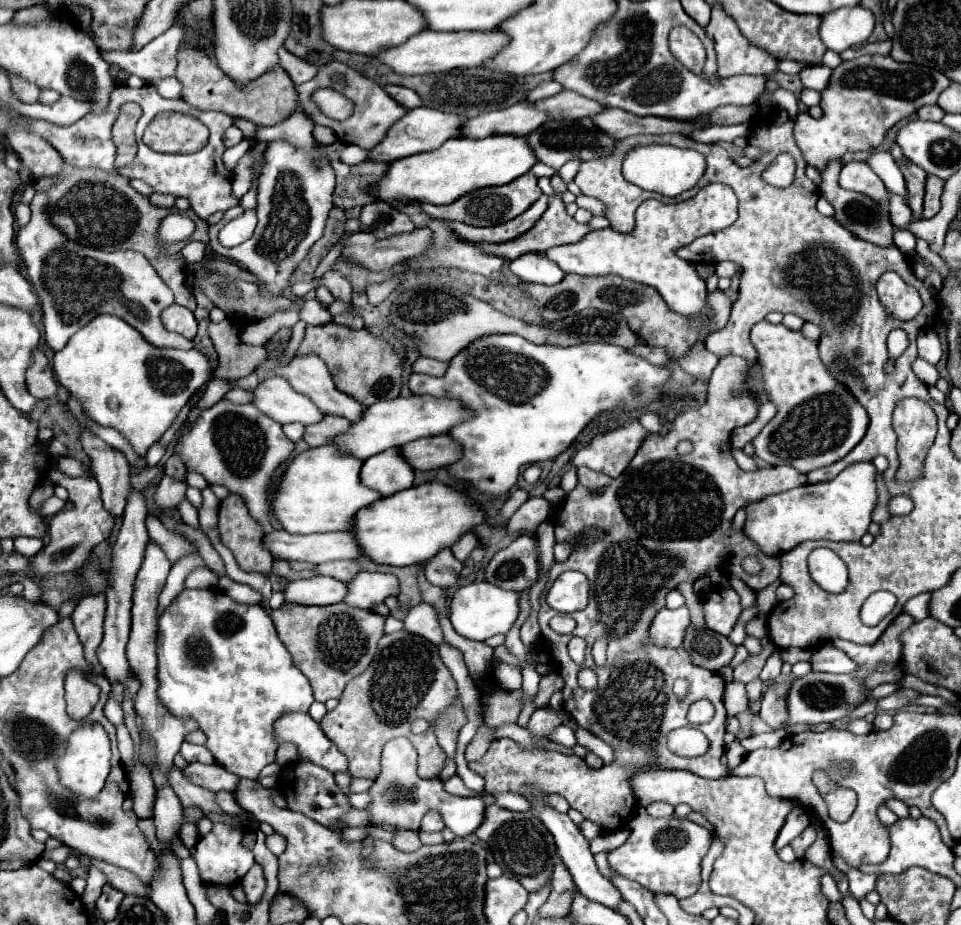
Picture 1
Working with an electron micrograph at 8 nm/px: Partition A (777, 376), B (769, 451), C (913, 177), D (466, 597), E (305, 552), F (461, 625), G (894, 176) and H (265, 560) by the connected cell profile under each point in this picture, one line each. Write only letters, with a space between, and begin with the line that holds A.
A B
C
D F
E
G
H

